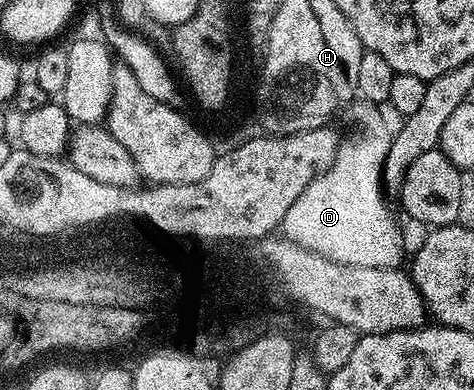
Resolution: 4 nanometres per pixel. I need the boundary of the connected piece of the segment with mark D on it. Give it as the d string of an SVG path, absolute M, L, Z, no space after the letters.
M364 100L352 103L348 111L349 118L358 126L350 138L346 137L337 149L335 160L320 174L307 188L303 188L303 194L291 208L287 208L287 216L281 222L280 233L288 241L299 244L319 256L323 256L332 262L339 264L355 264L363 268L383 268L384 270L396 270L401 263L401 234L389 215L389 206L385 203L386 191L381 185L381 173L387 156L387 148L391 137L391 130L385 127L381 114L376 105Z

